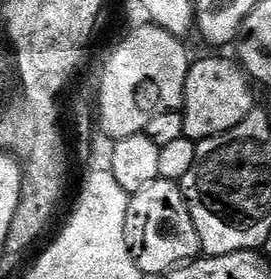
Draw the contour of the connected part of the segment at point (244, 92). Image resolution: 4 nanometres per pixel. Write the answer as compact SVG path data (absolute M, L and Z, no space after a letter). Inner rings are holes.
M201 59L190 66L185 82L185 105L183 114L185 117L185 138L194 141L210 139L219 133L227 133L227 129L235 129L243 117L247 117L254 110L253 91L251 80L244 70L236 62L228 63L225 59Z

